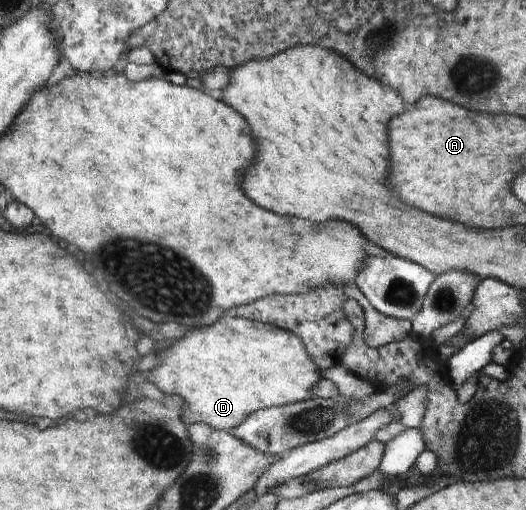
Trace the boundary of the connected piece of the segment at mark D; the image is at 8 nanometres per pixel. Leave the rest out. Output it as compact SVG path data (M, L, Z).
M226 315L222 317L219 321L215 322L213 325L205 326L202 328L191 329L188 335L179 342L173 345L159 347L157 352L161 357L160 363L151 371L149 371L150 381L155 383L157 387L164 391L165 394L177 394L184 399L186 407L184 408L184 413L182 414L182 419L187 425L191 425L195 422L203 423L208 425L210 428L215 428L216 430L223 430L230 432L235 430L240 424L246 421L254 412L263 410L271 406L286 406L287 404L294 404L297 402L305 402L308 399L315 397L313 394L313 389L317 385L317 381L323 378L323 369L319 369L318 365L312 361L310 358L310 353L306 350L306 345L304 341L293 332L288 332L280 327L275 327L263 322L256 322L255 320L250 320L242 317L232 317Z

